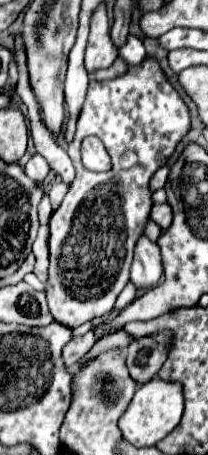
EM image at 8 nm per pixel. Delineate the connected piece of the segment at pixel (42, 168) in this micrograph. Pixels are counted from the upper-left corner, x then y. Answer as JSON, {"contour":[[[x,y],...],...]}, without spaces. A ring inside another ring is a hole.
{"contour":[[[41,154],[31,156],[31,160],[25,164],[25,174],[33,180],[33,182],[43,182],[49,174],[49,166],[45,162],[45,158]]]}

